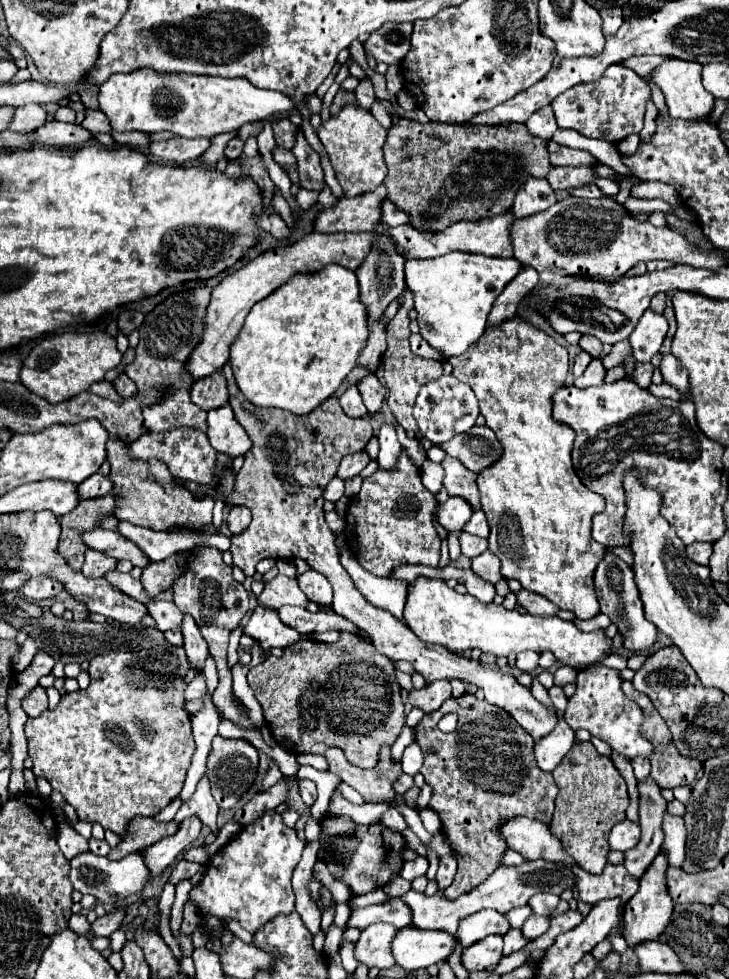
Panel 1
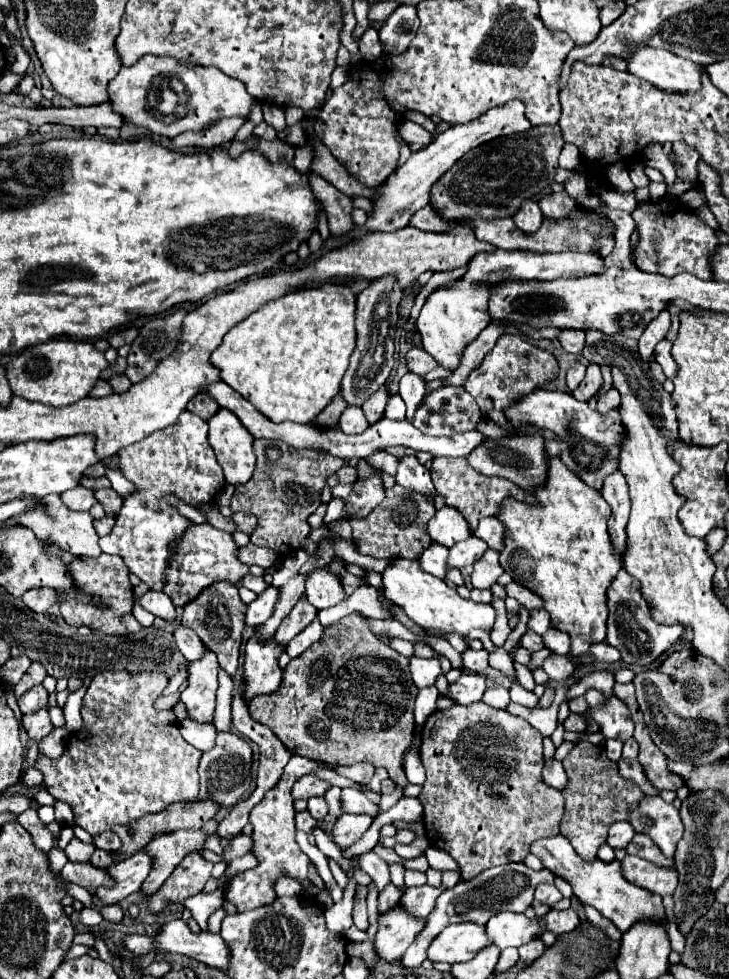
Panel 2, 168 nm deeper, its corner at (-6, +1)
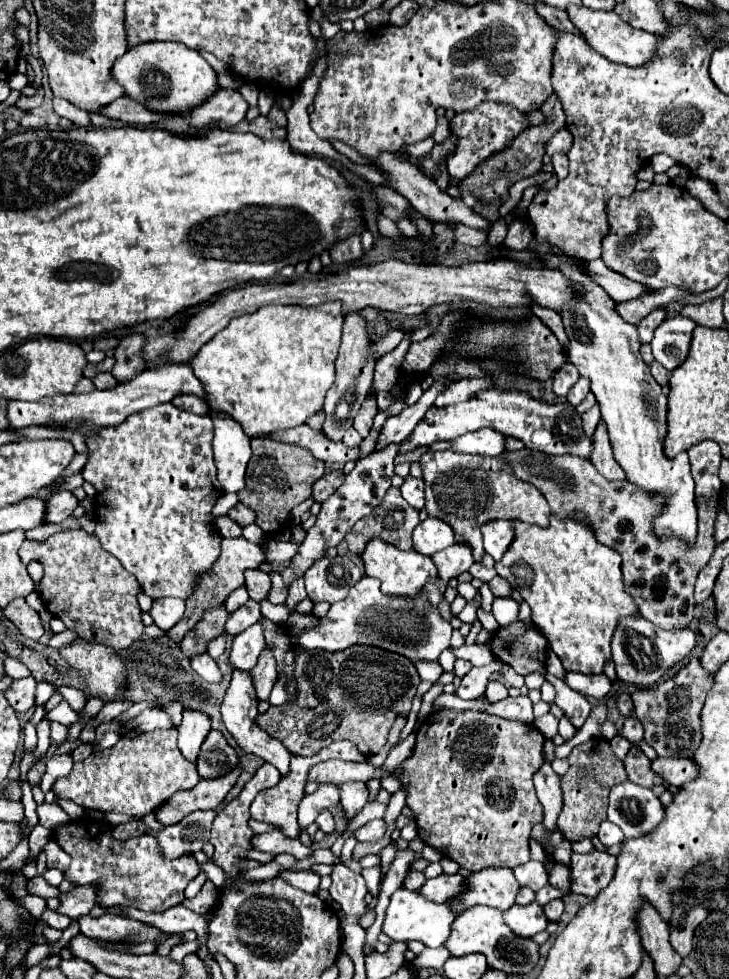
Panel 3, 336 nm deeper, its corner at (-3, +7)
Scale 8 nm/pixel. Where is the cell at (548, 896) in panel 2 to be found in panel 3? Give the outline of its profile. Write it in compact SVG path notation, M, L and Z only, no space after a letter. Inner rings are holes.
M529 860L527 864L517 866L513 872L515 872L515 878L519 880L521 886L527 886L527 888L531 888L535 892L549 886L549 874L547 874L547 870L545 870L545 866L541 862Z

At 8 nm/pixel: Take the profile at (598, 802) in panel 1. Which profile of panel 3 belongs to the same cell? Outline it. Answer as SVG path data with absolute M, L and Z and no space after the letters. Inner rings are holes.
M591 738L571 750L567 756L569 770L561 778L563 788L563 810L557 818L557 828L569 842L579 842L583 838L593 838L599 832L599 824L607 818L607 792L611 786L595 778L595 770L625 770L621 760L617 760L611 752L611 746L605 738Z

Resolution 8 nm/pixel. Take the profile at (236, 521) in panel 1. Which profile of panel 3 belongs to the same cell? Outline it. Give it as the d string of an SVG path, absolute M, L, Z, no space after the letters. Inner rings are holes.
M243 504L233 506L233 508L229 510L229 514L227 514L227 516L229 516L229 518L233 518L239 526L247 526L247 524L251 524L251 522L255 520L255 512L253 512L251 508L243 506Z

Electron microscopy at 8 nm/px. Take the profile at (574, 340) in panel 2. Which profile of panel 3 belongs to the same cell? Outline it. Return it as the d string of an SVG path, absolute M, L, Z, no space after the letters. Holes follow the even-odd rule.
M539 306L533 308L533 314L535 314L539 320L543 320L543 324L557 336L559 344L561 344L563 348L567 348L567 332L565 332L565 328L563 328L563 320L561 320L561 316L559 316L555 310L539 308Z

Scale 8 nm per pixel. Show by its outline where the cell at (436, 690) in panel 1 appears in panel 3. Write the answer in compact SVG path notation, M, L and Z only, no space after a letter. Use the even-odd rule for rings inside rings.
M491 662L487 666L481 666L481 668L473 668L467 676L461 678L461 684L457 688L457 694L463 698L463 700L473 700L473 698L479 698L483 692L485 692L485 686L489 682L489 676L493 676L495 672L499 672L501 666L497 662Z

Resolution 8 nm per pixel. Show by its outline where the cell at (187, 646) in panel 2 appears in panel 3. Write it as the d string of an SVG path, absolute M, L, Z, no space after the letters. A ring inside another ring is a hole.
M207 652L191 656L191 666L193 666L193 670L195 670L201 678L205 678L205 680L209 680L209 682L219 682L219 680L221 680L221 672L219 672L219 668L217 668L217 662L215 662Z

